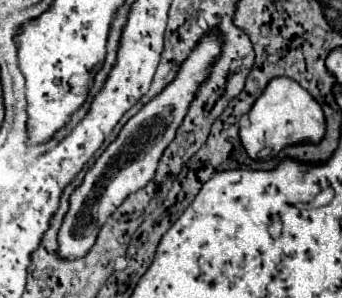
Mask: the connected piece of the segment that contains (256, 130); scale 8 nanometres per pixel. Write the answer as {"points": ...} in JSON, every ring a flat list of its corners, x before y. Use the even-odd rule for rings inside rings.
{"points":[[288,77,272,79,262,97,252,105,248,117,250,125,240,129,240,139,252,159,266,159,268,151,280,151,292,143,318,143,326,129,320,105,310,97,306,89,302,89,296,81]]}

